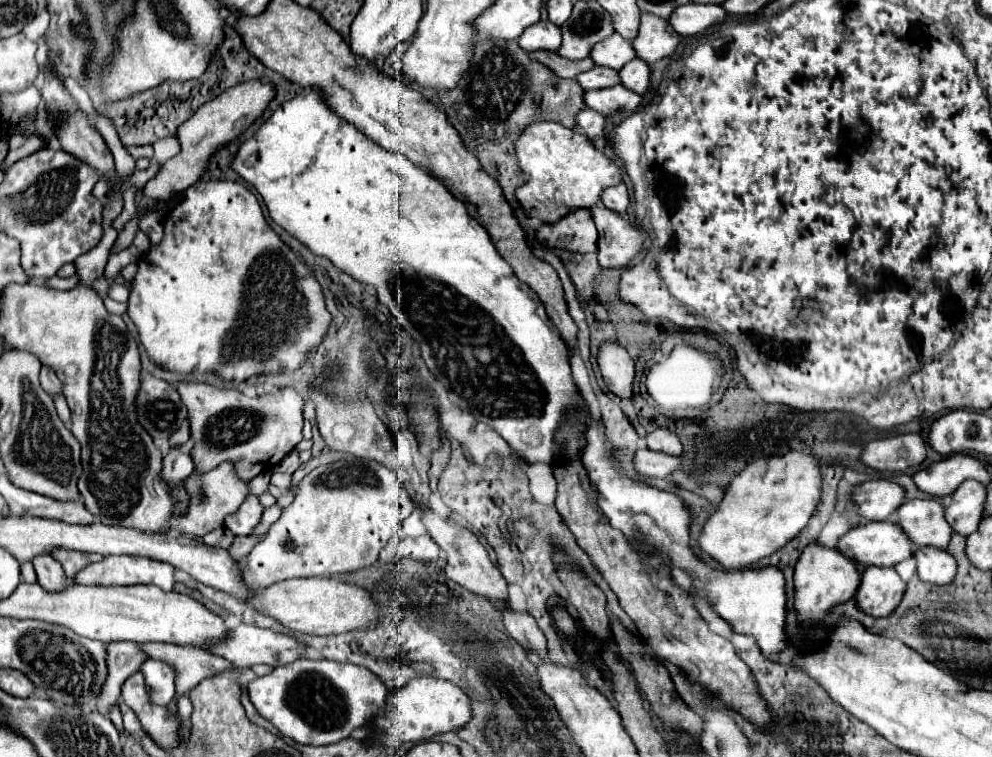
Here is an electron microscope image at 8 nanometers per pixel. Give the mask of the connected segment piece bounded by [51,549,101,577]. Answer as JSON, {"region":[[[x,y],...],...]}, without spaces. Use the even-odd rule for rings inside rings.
{"region":[[[61,549],[61,551],[53,551],[51,555],[53,555],[61,565],[63,565],[65,575],[69,575],[69,577],[73,577],[73,575],[75,575],[81,567],[85,567],[87,563],[93,563],[93,561],[101,559],[101,555],[77,553],[77,551],[65,551],[65,549]]]}

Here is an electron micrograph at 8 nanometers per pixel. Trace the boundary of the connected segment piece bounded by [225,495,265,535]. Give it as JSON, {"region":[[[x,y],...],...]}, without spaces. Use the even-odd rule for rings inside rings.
{"region":[[[249,495],[239,511],[225,519],[225,527],[231,529],[235,535],[249,535],[259,525],[263,511],[265,507],[259,503],[259,499],[255,495]]]}

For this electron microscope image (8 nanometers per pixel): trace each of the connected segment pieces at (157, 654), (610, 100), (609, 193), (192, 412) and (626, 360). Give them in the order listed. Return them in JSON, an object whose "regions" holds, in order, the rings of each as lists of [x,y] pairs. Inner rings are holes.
{"regions":[[[[143,643],[141,649],[151,659],[161,659],[177,671],[177,695],[185,695],[203,679],[215,677],[217,673],[233,667],[227,659],[209,655],[207,651],[201,651],[197,647],[181,647],[173,643]]],[[[623,85],[593,89],[585,93],[585,103],[589,109],[599,111],[603,115],[613,115],[615,111],[637,111],[643,97]]],[[[621,183],[617,187],[609,187],[603,191],[601,195],[601,203],[617,213],[625,213],[629,207],[629,195],[627,195],[627,187]]],[[[181,381],[177,385],[177,391],[183,399],[183,403],[189,409],[189,421],[191,421],[191,435],[195,437],[195,447],[191,449],[193,463],[201,471],[209,471],[217,467],[217,463],[233,461],[237,467],[237,473],[243,479],[253,479],[257,473],[265,469],[273,469],[299,441],[301,441],[301,427],[303,427],[303,397],[293,387],[283,387],[277,393],[267,393],[259,397],[245,397],[237,389],[219,389],[209,383],[187,383]]],[[[603,343],[597,361],[607,389],[621,399],[633,399],[635,363],[629,353],[617,343]]]]}

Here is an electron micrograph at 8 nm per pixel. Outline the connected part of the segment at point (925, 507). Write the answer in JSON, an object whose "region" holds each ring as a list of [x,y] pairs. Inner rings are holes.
{"region":[[[913,499],[897,509],[899,523],[915,545],[947,549],[953,527],[945,519],[945,505],[935,499]]]}

